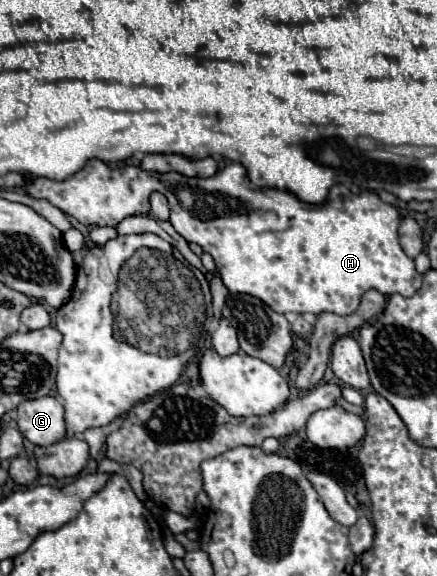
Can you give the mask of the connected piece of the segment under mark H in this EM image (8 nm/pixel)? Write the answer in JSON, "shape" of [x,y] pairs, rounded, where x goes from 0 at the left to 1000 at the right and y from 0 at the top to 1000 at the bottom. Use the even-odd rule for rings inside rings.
{"shape":[[[208,276],[185,297],[176,297],[167,307],[149,311],[149,314],[117,314],[117,311],[76,311],[62,318],[57,332],[80,342],[80,345],[108,345],[117,356],[135,359],[144,370],[172,377],[181,387],[190,391],[227,391],[227,394],[268,394],[281,380],[291,377],[304,377],[304,373],[323,373],[323,339],[327,339],[327,328],[332,332],[368,332],[382,345],[387,345],[387,359],[391,359],[391,391],[400,394],[400,401],[410,408],[419,408],[428,418],[437,422],[451,422],[465,429],[469,439],[478,439],[492,453],[492,464],[497,470],[506,474],[506,484],[510,484],[510,495],[529,505],[529,509],[565,509],[565,512],[579,512],[588,519],[597,519],[602,526],[611,526],[625,540],[634,543],[744,543],[744,540],[757,540],[757,543],[771,543],[771,547],[803,547],[817,540],[822,526],[826,526],[826,516],[835,505],[844,502],[863,502],[867,509],[876,512],[899,512],[899,509],[913,509],[922,516],[941,516],[945,509],[954,509],[954,502],[963,498],[963,477],[954,474],[950,467],[950,457],[941,446],[931,446],[913,425],[913,411],[908,411],[908,394],[918,387],[918,377],[908,370],[908,363],[899,356],[886,356],[867,345],[863,335],[854,332],[831,332],[826,339],[812,339],[803,335],[789,321],[771,318],[757,325],[753,332],[753,342],[744,352],[735,356],[712,356],[712,352],[698,352],[689,345],[680,345],[680,339],[661,335],[661,332],[638,332],[638,328],[597,328],[597,325],[584,325],[570,311],[565,311],[565,297],[556,286],[547,283],[529,283],[519,286],[510,297],[501,297],[497,304],[487,307],[474,307],[474,311],[455,311],[455,307],[423,307],[423,304],[410,304],[410,300],[341,300],[341,297],[327,297],[309,286],[281,286],[281,290],[249,290],[245,283],[236,280],[222,280],[222,276]]]}

